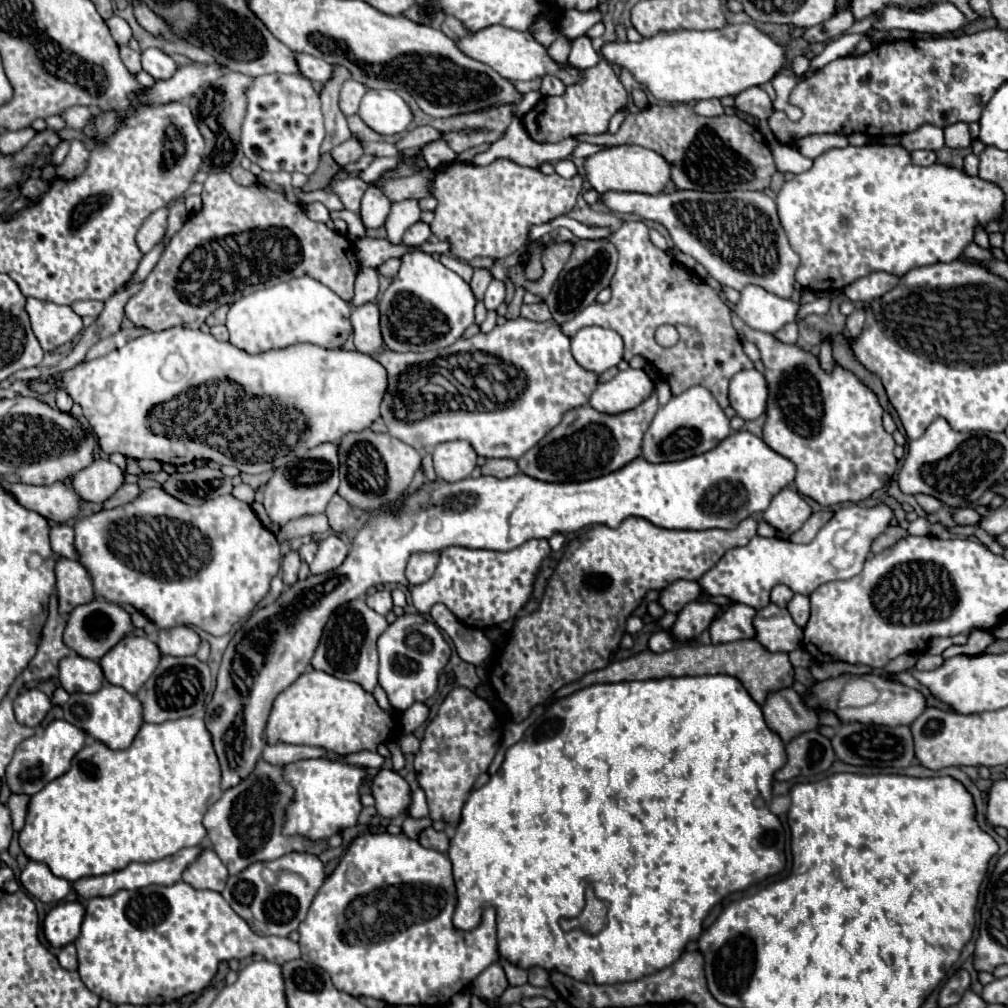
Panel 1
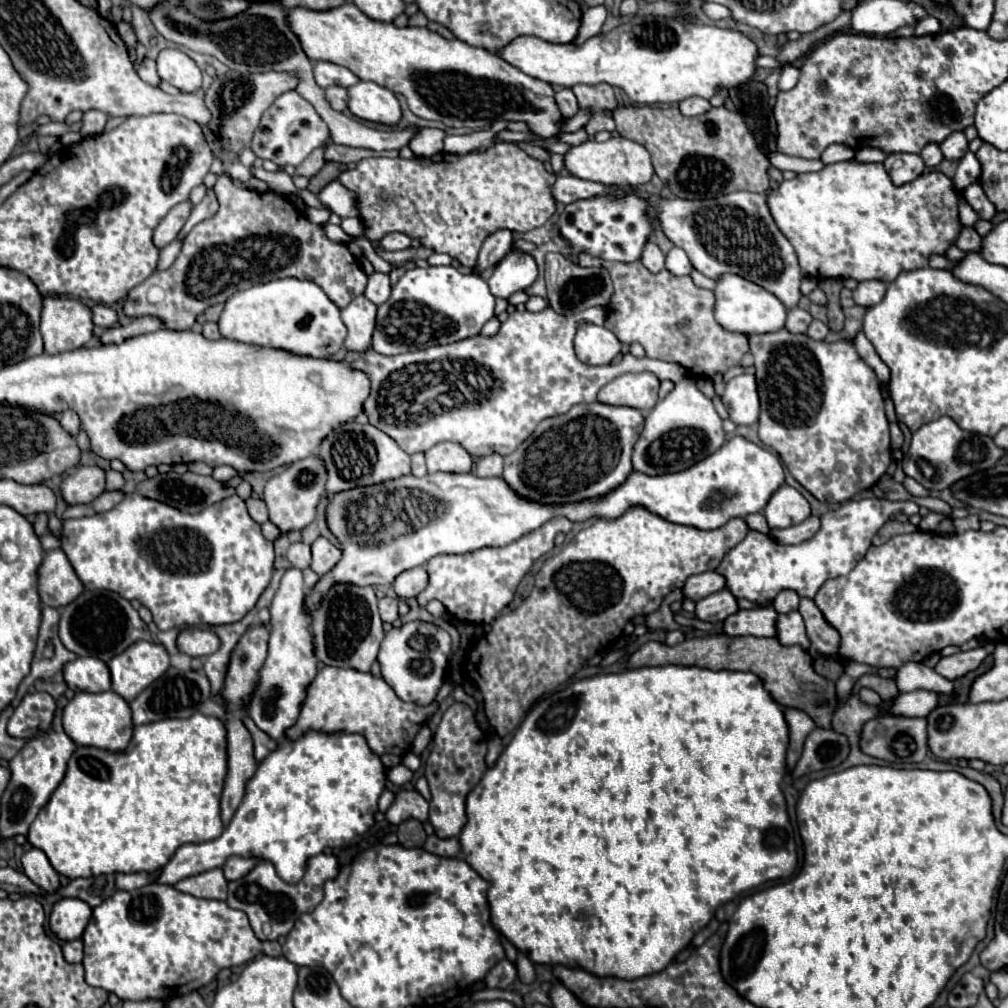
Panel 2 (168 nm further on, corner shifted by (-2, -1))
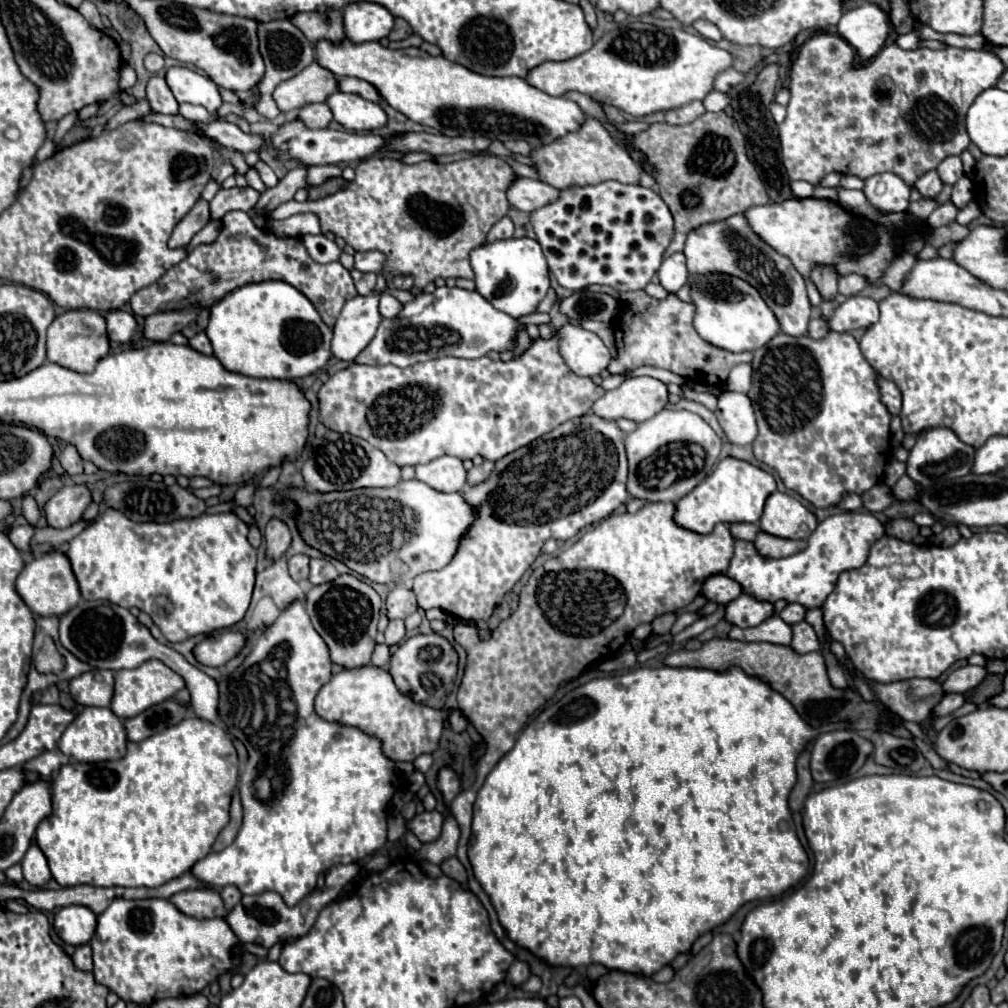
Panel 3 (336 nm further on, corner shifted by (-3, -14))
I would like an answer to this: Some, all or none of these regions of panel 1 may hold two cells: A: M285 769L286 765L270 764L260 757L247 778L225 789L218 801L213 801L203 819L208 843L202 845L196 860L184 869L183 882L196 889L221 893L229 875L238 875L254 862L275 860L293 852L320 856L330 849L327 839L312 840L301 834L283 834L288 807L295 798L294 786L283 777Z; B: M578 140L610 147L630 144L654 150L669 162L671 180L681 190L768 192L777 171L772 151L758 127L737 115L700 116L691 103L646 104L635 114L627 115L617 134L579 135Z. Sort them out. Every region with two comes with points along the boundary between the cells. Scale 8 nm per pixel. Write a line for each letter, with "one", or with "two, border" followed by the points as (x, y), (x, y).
A: two, border (207, 843), (219, 858), (229, 874)
B: one

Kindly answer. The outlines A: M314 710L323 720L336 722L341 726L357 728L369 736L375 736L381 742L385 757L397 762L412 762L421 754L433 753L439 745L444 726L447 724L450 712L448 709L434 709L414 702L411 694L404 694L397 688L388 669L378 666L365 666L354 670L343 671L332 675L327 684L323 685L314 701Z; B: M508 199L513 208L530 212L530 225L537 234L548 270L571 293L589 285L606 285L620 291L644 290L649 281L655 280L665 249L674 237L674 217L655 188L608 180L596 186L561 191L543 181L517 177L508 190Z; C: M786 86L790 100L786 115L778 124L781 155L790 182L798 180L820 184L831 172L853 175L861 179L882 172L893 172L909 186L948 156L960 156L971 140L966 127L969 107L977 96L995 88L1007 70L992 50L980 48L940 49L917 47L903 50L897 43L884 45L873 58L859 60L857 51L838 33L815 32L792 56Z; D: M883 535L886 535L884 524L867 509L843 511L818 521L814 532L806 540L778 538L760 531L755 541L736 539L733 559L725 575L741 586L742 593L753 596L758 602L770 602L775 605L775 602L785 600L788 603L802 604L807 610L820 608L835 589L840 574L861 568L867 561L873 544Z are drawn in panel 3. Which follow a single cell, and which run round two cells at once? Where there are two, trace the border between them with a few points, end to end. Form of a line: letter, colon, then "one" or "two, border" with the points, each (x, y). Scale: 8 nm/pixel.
A: one
B: two, border (562, 191), (555, 202), (530, 212)
C: one
D: two, border (806, 540), (803, 549), (778, 558), (762, 555), (754, 547), (754, 541)

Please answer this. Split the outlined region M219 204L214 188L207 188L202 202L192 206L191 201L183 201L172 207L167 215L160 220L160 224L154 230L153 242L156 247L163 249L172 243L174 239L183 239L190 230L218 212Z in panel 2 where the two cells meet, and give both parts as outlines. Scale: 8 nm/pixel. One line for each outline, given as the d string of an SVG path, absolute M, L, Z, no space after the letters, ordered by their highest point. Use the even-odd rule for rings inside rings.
M207 188L206 195L202 199L202 202L193 206L193 210L186 220L184 228L180 230L179 238L185 238L195 225L198 225L201 221L205 221L209 217L215 215L215 213L218 212L218 209L219 204L214 188Z
M183 201L172 207L167 215L160 220L160 224L154 230L153 242L156 247L163 249L179 238L180 230L184 228L188 216L191 214L193 206L191 201Z

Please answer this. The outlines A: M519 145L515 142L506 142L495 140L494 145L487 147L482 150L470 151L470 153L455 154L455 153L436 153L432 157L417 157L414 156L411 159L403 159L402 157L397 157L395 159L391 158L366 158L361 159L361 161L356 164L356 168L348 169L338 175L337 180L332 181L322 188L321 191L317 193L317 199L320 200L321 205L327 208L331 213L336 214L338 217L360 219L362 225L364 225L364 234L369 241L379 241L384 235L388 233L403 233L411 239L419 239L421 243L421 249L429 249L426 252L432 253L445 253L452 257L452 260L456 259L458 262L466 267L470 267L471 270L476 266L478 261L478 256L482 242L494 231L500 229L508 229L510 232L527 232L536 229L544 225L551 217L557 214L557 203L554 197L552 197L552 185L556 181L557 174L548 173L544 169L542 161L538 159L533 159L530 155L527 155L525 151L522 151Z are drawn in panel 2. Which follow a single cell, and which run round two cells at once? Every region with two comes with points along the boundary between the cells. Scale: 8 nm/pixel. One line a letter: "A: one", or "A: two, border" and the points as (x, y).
A: two, border (337, 179), (355, 196), (355, 206), (360, 218)

